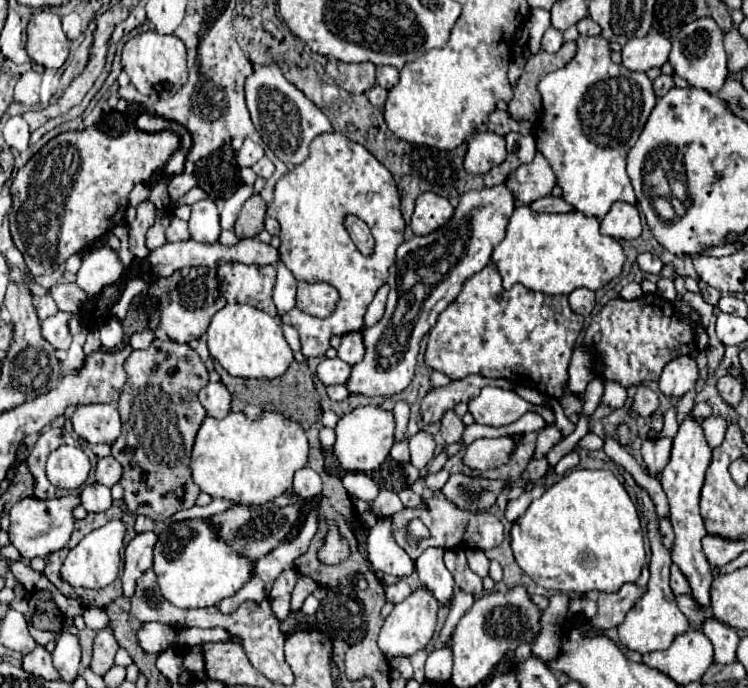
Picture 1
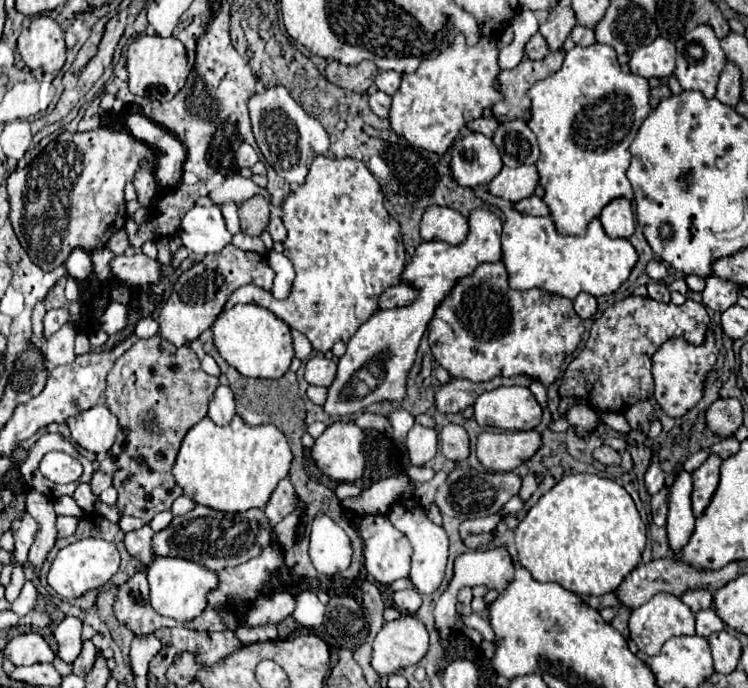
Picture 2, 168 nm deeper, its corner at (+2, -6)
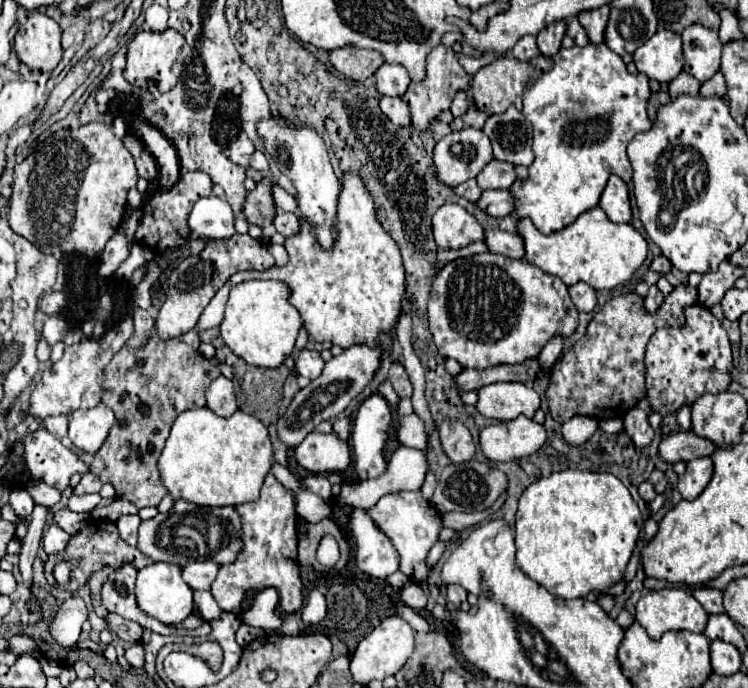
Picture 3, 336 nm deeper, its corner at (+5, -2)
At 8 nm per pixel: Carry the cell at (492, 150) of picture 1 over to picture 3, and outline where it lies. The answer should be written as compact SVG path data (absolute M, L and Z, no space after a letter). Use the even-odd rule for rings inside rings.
M464 128L444 136L434 146L432 158L438 180L454 188L468 178L476 178L494 156L490 140L482 130Z

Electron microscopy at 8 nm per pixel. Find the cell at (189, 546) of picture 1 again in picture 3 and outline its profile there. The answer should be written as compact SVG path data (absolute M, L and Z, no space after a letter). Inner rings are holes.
M154 562L150 566L144 566L138 570L136 578L136 604L142 612L148 616L160 620L162 624L178 624L186 620L186 616L192 614L192 590L190 586L182 580L180 566L176 564L166 564L166 562Z

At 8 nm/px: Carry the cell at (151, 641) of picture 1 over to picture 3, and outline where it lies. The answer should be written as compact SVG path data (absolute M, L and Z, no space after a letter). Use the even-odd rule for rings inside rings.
M134 644L130 650L126 650L126 658L134 668L142 668L144 666L144 650L140 644Z

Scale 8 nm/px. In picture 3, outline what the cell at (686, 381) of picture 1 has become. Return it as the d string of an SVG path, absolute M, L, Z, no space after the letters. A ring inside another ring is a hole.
M688 306L684 314L684 326L656 330L646 346L646 400L662 416L676 412L684 404L692 404L706 392L726 392L732 382L732 352L726 330L704 306Z

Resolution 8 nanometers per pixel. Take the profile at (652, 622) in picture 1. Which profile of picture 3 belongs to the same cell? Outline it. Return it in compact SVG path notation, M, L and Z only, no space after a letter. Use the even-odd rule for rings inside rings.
M664 588L650 592L636 604L636 622L658 640L668 630L704 632L708 612L696 604L696 598L682 588Z

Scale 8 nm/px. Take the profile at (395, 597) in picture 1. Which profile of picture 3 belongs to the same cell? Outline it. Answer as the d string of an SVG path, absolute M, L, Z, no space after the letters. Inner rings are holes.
M408 584L408 586L402 588L402 602L404 602L406 606L414 608L416 612L420 612L420 610L426 608L426 600L428 600L428 598L426 598L426 592L424 592L420 586Z

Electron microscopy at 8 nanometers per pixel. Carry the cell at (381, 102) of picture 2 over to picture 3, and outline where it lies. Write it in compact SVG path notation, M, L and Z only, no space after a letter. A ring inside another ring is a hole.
M382 96L380 108L382 108L382 112L384 112L396 126L410 126L410 112L408 112L408 106L404 104L402 98Z

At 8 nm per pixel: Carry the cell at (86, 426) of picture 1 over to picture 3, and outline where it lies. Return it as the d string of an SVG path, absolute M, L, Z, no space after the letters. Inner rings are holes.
M98 404L90 410L76 410L70 414L70 440L76 448L88 454L96 454L104 444L114 424L114 412Z

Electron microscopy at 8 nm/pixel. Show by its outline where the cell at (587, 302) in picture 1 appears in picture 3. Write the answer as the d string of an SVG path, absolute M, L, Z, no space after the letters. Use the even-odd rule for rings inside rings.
M576 282L572 286L568 286L570 298L574 302L574 306L578 308L578 312L592 312L596 306L596 290L584 282Z

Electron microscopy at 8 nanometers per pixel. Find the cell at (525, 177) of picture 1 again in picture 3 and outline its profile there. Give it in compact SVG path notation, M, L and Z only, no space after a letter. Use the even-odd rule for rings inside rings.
M492 160L490 164L486 164L484 170L476 176L476 182L480 184L482 190L488 190L488 188L508 190L514 180L516 180L514 166L500 160Z

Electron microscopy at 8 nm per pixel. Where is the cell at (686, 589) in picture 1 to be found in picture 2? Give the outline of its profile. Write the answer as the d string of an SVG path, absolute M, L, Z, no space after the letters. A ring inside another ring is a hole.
M691 590L691 592L685 592L681 596L683 604L687 604L693 612L701 610L701 608L711 608L711 602L713 602L713 594L707 592L707 590Z

